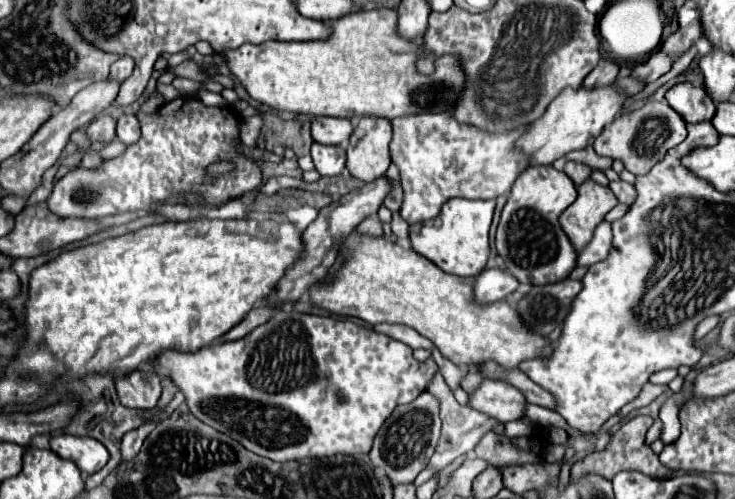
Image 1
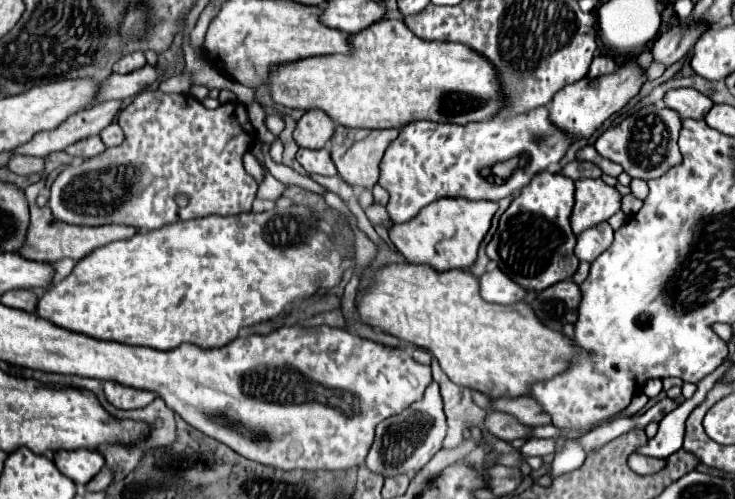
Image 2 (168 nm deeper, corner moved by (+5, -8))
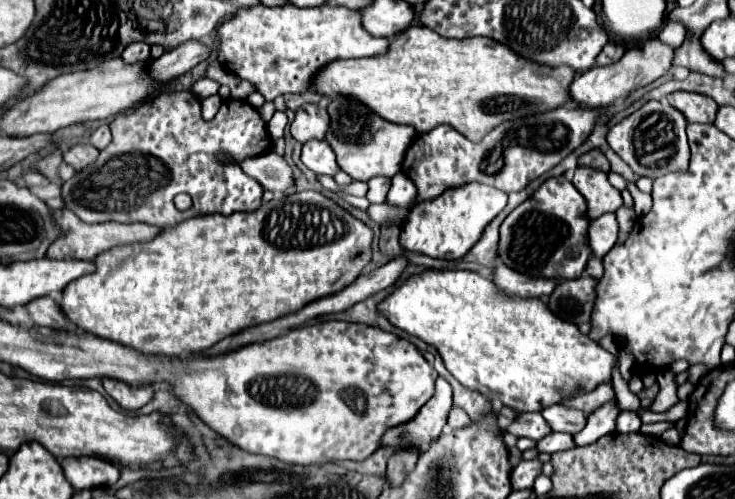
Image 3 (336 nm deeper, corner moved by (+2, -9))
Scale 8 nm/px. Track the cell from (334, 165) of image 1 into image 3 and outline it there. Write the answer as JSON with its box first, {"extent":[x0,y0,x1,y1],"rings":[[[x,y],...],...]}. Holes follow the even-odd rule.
{"extent":[301,139,339,175],"rings":[[[313,139],[303,145],[301,161],[317,175],[335,175],[339,171],[339,165],[335,161],[335,153],[331,151],[331,145],[325,139]]]}

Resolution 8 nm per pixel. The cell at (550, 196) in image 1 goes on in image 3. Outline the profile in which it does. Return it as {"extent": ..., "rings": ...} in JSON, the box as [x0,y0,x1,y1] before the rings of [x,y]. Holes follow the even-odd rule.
{"extent":[499,175,591,279],"rings":[[[563,175],[551,177],[501,223],[499,257],[511,269],[533,277],[577,279],[591,257],[591,247],[587,243],[589,223],[585,197]]]}

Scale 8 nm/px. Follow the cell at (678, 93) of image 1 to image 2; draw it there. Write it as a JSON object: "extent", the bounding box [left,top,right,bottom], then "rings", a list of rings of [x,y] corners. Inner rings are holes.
{"extent":[664,88,714,120],"rings":[[[678,88],[678,90],[666,92],[664,104],[670,110],[676,110],[682,120],[686,120],[686,118],[704,120],[708,110],[714,106],[714,102],[708,96],[704,96],[702,92],[698,92],[694,88]]]}

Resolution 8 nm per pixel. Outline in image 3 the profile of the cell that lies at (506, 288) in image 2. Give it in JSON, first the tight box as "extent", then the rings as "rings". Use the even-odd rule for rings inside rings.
{"extent":[491,263,557,297],"rings":[[[499,263],[495,267],[495,273],[491,277],[491,281],[507,295],[517,295],[517,297],[541,297],[541,295],[549,295],[555,285],[557,279],[535,279],[529,275],[523,275],[519,271],[511,271],[511,267]]]}

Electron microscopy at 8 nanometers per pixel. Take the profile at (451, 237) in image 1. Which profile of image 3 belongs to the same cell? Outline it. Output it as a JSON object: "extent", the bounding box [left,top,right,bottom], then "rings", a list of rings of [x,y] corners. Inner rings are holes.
{"extent":[401,183,507,259],"rings":[[[467,183],[463,187],[443,191],[443,195],[427,199],[427,203],[419,203],[419,207],[413,207],[407,213],[405,221],[401,223],[401,247],[405,251],[419,251],[435,259],[461,259],[479,241],[483,229],[505,205],[507,193],[483,183]]]}

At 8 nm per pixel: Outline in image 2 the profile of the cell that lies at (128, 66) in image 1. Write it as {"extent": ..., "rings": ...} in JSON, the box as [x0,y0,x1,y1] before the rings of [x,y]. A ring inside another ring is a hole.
{"extent":[114,52,146,74],"rings":[[[132,52],[132,54],[126,54],[124,58],[120,58],[116,64],[114,64],[114,72],[116,74],[130,74],[138,68],[142,68],[146,64],[146,58],[142,52]]]}

